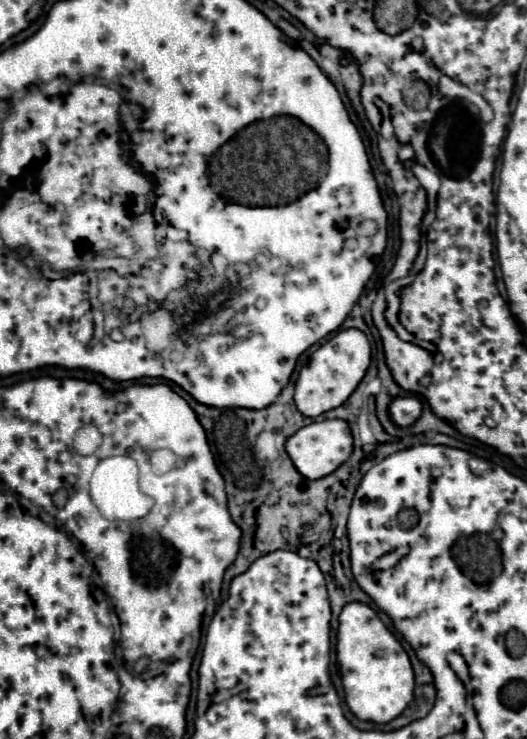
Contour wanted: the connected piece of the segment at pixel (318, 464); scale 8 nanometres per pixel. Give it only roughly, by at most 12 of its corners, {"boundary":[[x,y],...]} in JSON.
{"boundary":[[324,419],[286,439],[306,479],[322,479],[352,453],[342,419]]}

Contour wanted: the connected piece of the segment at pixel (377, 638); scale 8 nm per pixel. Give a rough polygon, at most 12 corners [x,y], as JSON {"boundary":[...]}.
{"boundary":[[366,603],[340,613],[350,711],[388,723],[414,697],[408,653]]}

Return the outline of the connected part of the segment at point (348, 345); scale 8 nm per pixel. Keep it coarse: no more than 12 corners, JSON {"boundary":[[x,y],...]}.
{"boundary":[[360,329],[338,331],[302,367],[306,417],[340,407],[372,359]]}

